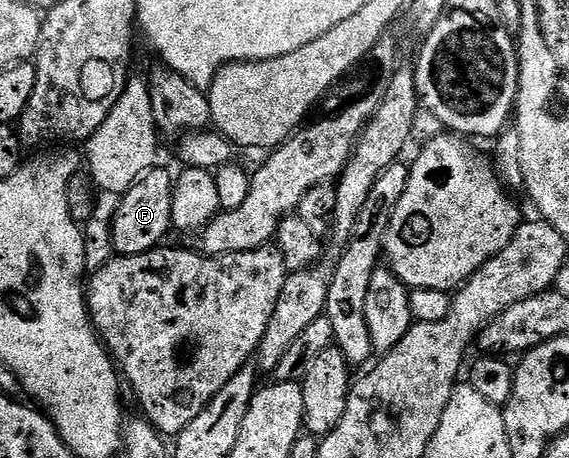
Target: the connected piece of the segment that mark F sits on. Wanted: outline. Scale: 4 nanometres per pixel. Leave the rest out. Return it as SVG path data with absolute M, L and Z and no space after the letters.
M155 168L149 170L138 179L138 183L127 190L117 199L118 207L114 210L114 223L110 226L110 242L114 245L113 253L121 256L124 254L143 254L149 250L159 249L166 238L166 233L172 230L174 221L174 178L166 170Z

